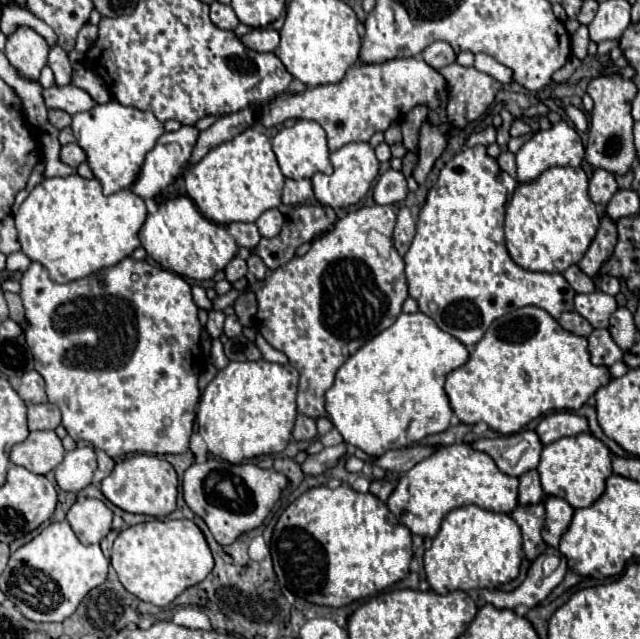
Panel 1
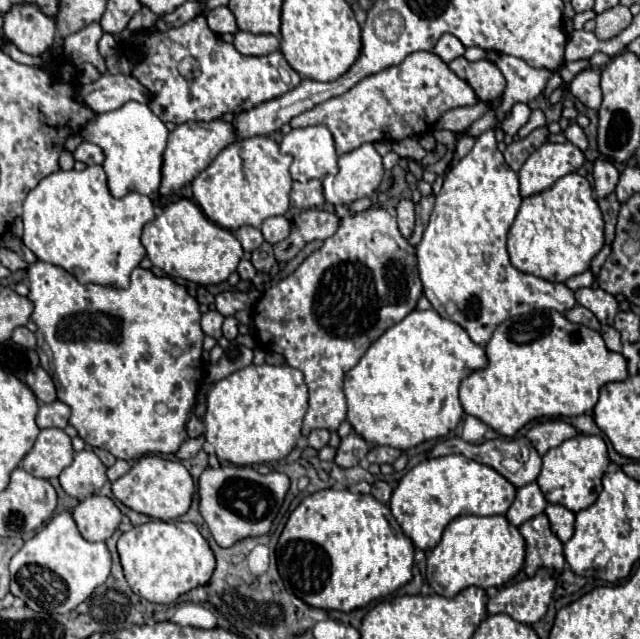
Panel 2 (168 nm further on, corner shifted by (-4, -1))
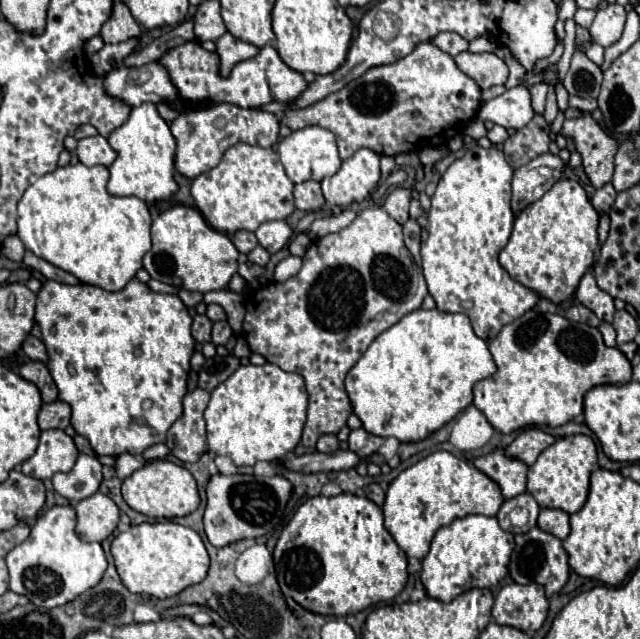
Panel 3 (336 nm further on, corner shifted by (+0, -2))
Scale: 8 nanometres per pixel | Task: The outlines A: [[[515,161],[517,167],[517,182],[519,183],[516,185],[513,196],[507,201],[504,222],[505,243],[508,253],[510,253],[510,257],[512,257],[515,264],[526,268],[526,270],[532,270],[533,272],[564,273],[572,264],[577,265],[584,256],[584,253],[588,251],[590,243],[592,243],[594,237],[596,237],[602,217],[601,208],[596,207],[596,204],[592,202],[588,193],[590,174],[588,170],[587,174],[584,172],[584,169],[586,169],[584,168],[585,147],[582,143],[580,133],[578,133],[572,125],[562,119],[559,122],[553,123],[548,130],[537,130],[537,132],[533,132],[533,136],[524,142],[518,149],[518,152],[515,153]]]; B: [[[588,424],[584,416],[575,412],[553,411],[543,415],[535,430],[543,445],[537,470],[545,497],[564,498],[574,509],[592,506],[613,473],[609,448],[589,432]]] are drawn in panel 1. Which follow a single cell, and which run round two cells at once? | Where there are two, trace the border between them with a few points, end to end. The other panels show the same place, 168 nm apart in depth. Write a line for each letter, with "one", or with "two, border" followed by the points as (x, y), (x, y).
A: two, border (583, 166), (552, 165), (544, 169), (533, 179), (519, 182)
B: two, border (588, 431), (586, 430), (576, 435), (563, 436), (543, 445)

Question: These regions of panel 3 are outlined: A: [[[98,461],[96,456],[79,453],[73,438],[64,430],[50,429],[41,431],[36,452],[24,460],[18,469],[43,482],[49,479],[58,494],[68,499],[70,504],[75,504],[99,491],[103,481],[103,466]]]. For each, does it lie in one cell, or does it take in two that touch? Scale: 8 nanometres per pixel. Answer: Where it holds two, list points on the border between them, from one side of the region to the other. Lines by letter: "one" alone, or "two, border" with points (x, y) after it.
A: two, border (79, 453), (68, 471), (58, 471), (49, 479)

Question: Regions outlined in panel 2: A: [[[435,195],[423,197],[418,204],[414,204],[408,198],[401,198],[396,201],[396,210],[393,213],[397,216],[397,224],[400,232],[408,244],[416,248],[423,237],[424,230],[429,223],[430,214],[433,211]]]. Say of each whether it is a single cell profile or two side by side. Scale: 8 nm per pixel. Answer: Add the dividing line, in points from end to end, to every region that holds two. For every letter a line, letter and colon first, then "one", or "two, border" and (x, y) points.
A: two, border (415, 205), (414, 225), (408, 240)

